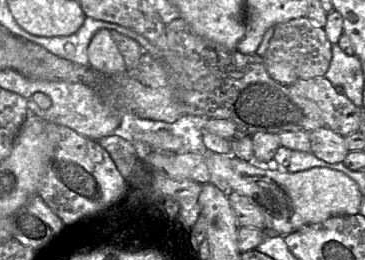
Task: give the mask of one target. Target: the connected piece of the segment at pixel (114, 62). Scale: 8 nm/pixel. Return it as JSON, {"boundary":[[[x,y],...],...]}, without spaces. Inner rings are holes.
{"boundary":[[[100,29],[93,35],[87,55],[90,67],[105,75],[122,75],[128,71],[108,29]]]}

